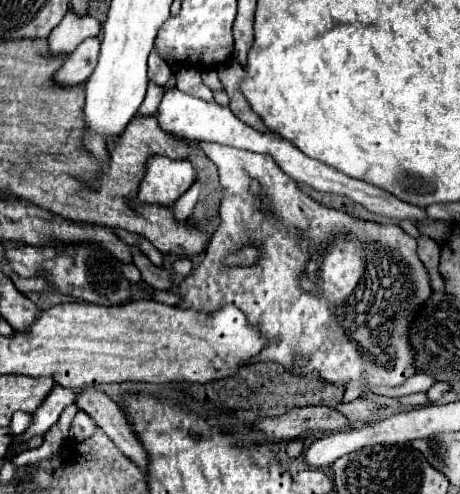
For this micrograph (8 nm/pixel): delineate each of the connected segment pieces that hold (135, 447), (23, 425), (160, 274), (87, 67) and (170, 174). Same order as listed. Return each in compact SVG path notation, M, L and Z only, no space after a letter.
M86 388L76 394L76 406L84 410L98 428L106 432L106 436L130 458L134 464L146 472L148 466L148 456L142 444L138 442L136 434L132 432L132 426L128 424L122 408L112 402L102 390L96 388Z
M16 412L16 414L12 416L12 422L10 422L8 430L10 430L12 434L22 434L22 432L28 430L30 422L32 422L32 416L30 416L30 414L26 414L26 412Z
M136 246L132 248L132 254L134 254L134 264L140 268L146 284L150 284L154 290L172 290L172 280L168 270L156 268Z
M100 38L84 40L74 52L66 56L66 62L56 74L56 82L62 86L74 86L88 80L94 72L100 54Z
M154 156L148 160L146 178L140 184L138 200L148 204L174 204L196 182L196 168L188 160Z

